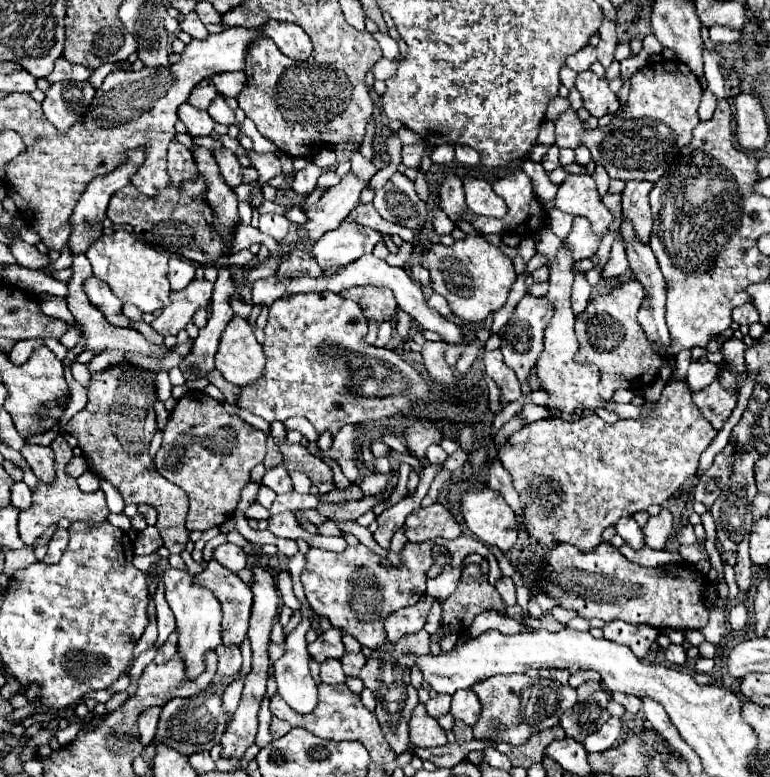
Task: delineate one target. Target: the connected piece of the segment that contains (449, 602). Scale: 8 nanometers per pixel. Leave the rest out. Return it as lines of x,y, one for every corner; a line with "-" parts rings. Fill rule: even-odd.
477,564
465,566
463,576
461,576
461,580
459,580
459,586
457,586
457,590
453,592
453,598
447,598
445,604
443,604
441,628
437,630
437,634
431,636
431,640
433,640
433,642
439,642
439,640
441,640
443,636
447,636
447,634
459,634
459,636
463,636
463,634
469,630
473,618
475,618
477,614
481,614
481,612
487,612
487,610
495,610
495,612
501,614
501,616
507,614
505,602
501,600
501,596
499,596
499,592
495,590
495,586
491,586
491,584
487,582
487,576
481,572
481,568
479,568

